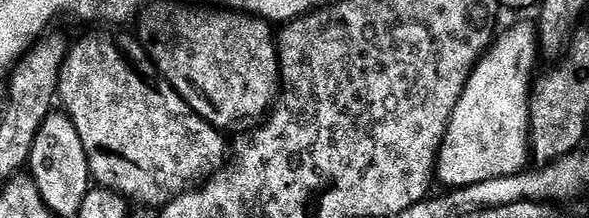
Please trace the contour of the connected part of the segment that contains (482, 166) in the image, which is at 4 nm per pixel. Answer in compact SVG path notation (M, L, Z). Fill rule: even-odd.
M529 24L503 32L472 71L454 108L449 140L458 146L444 149L435 168L438 183L440 180L446 189L466 188L513 175L530 165L531 86L539 54L539 34Z

